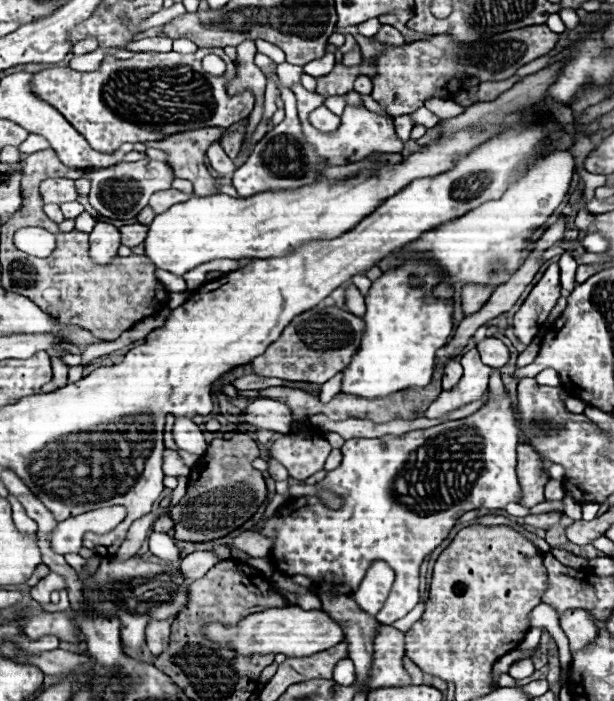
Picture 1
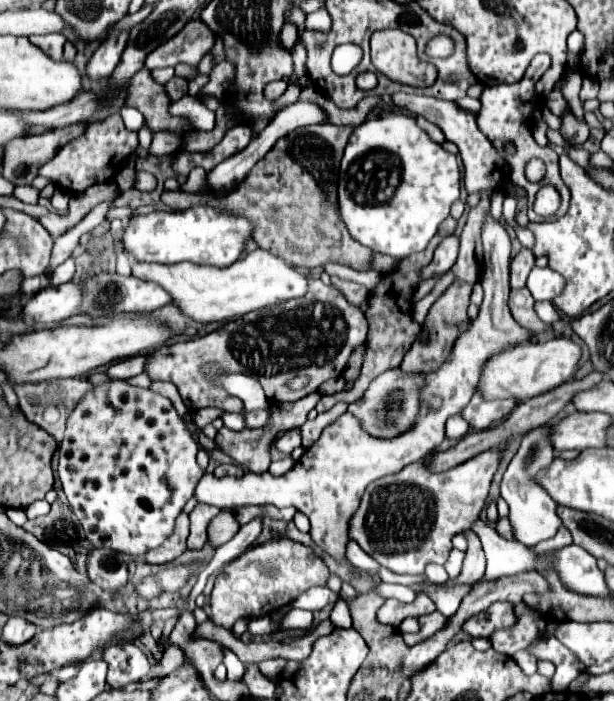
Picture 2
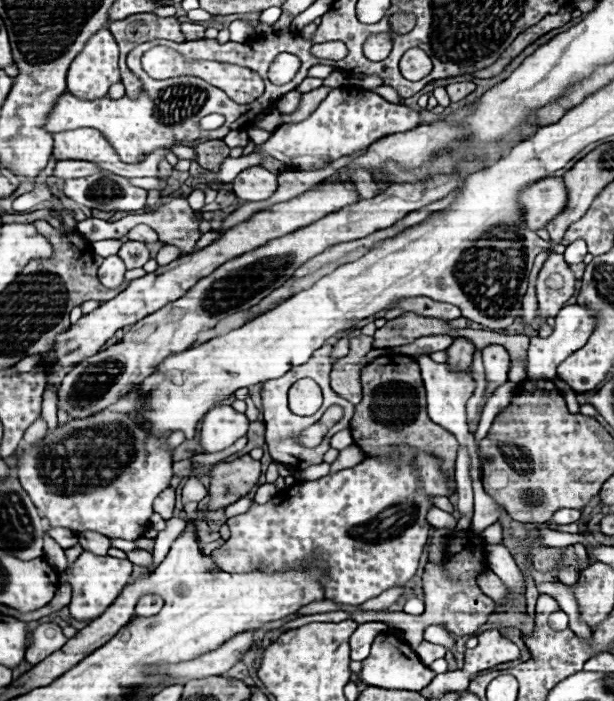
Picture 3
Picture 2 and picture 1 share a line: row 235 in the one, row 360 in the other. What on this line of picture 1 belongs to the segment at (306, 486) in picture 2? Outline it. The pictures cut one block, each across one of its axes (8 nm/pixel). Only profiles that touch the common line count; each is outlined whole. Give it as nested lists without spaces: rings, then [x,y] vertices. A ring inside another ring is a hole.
[[[484,338],[482,342],[478,342],[476,348],[482,356],[482,362],[492,368],[502,368],[510,358],[508,348],[498,338]]]

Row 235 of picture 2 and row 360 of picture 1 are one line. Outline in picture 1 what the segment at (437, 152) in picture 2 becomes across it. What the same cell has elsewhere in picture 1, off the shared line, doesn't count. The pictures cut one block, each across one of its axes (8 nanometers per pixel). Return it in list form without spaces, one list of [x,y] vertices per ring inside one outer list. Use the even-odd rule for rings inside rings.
[[[406,260],[402,266],[384,272],[372,282],[366,294],[366,332],[362,348],[352,356],[350,364],[342,370],[342,394],[376,400],[400,392],[404,388],[424,388],[434,374],[436,350],[446,346],[452,334],[454,300],[434,298],[432,290],[442,282],[438,266],[424,260]],[[424,270],[424,286],[410,288],[408,276]]]

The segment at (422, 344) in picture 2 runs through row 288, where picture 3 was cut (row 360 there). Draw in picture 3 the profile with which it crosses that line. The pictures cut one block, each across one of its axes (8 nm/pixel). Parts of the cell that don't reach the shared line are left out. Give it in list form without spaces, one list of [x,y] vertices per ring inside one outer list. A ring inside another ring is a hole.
[[[456,338],[454,344],[446,350],[446,354],[448,354],[446,364],[450,364],[450,368],[454,368],[458,372],[466,372],[468,370],[468,364],[472,364],[474,344],[470,340]]]

